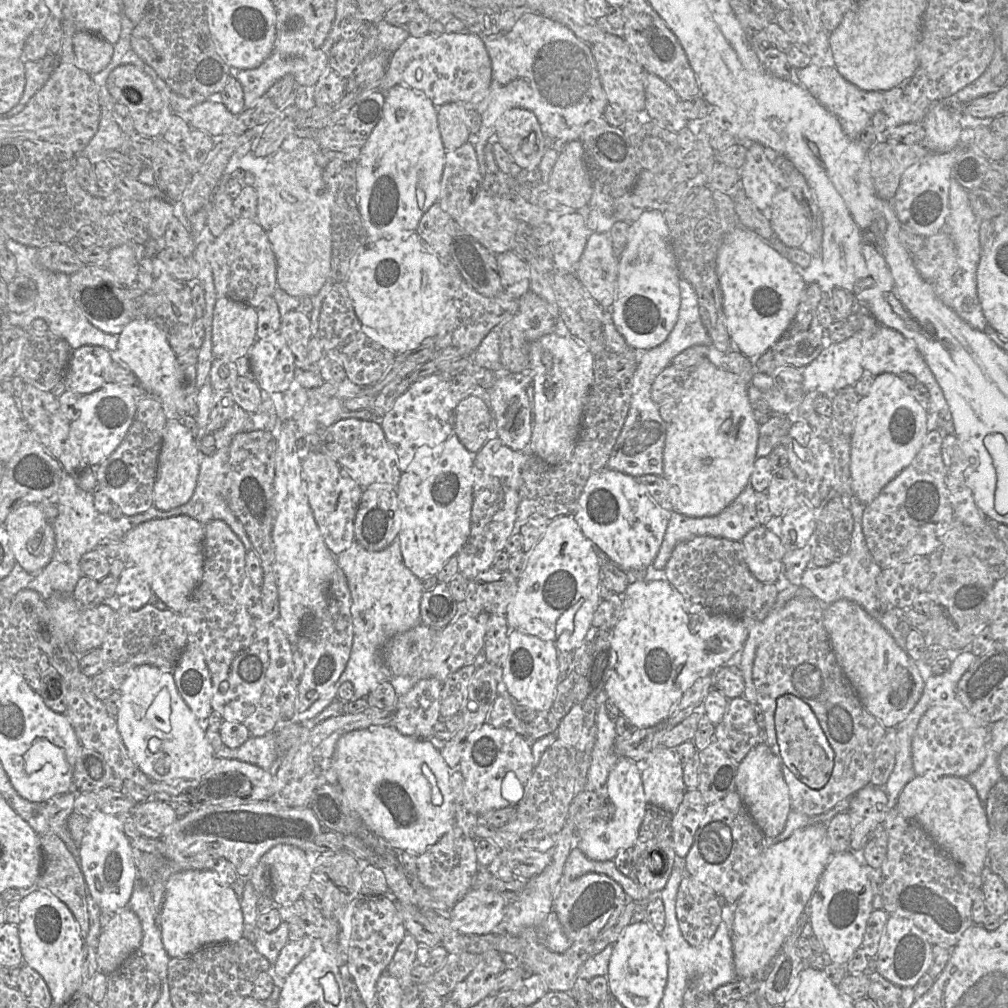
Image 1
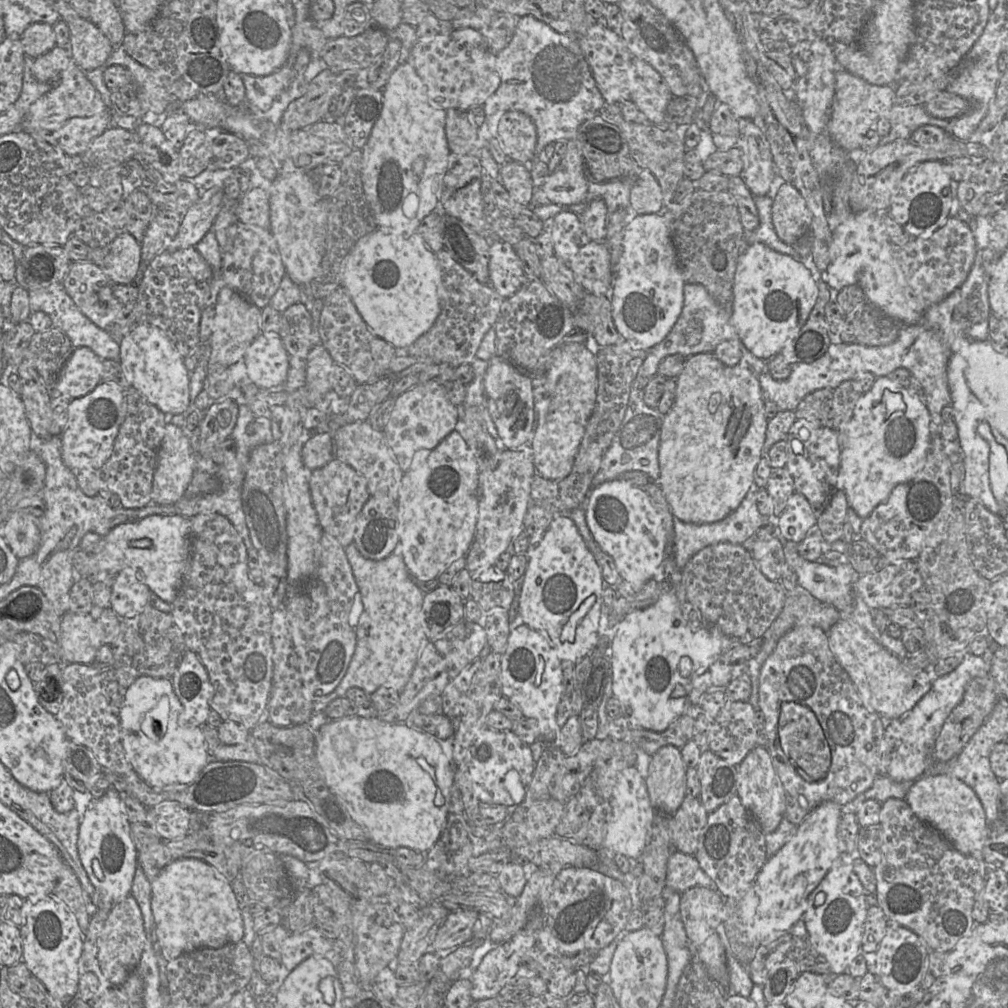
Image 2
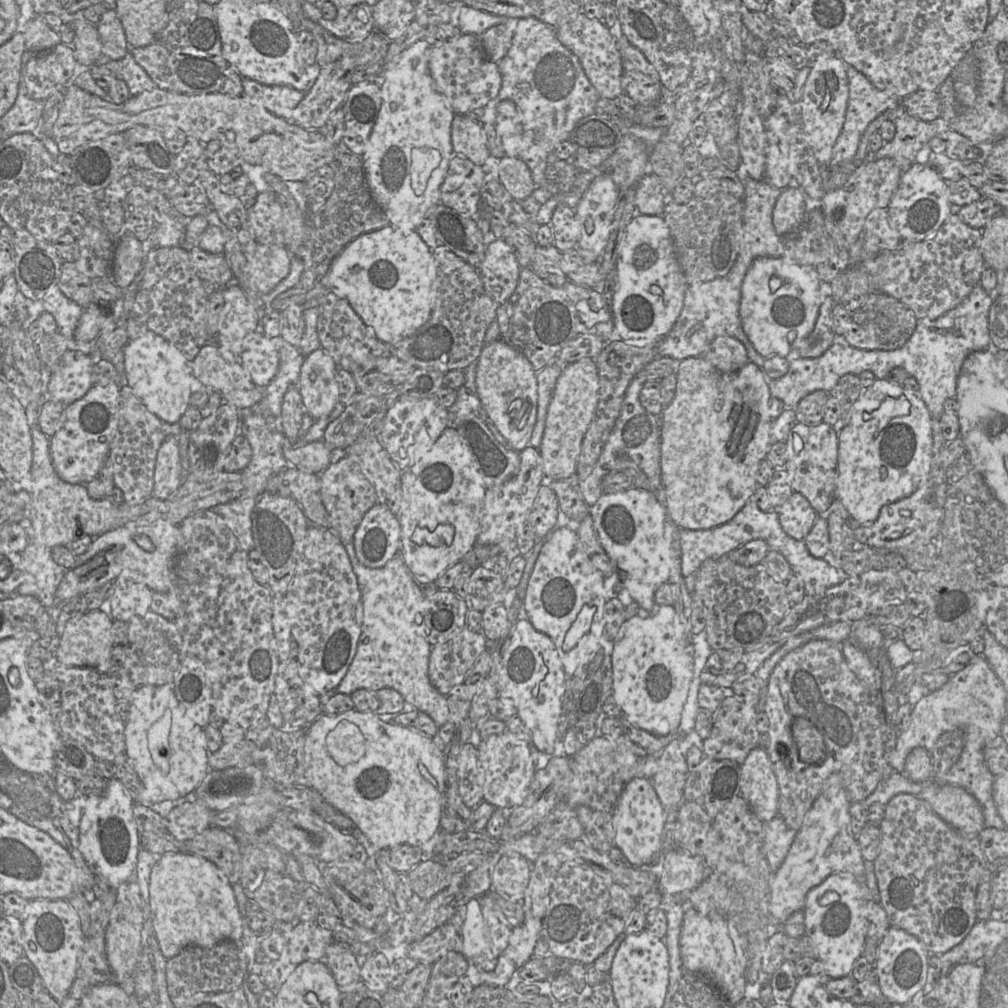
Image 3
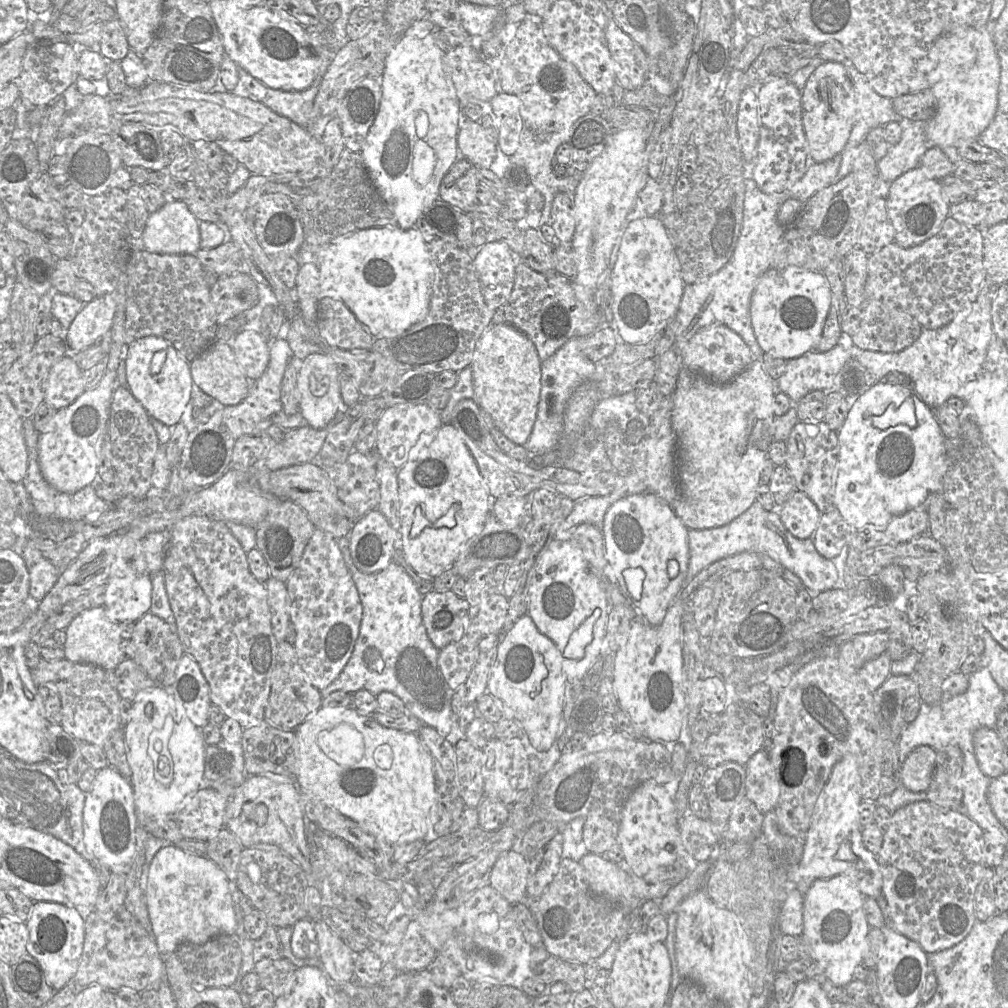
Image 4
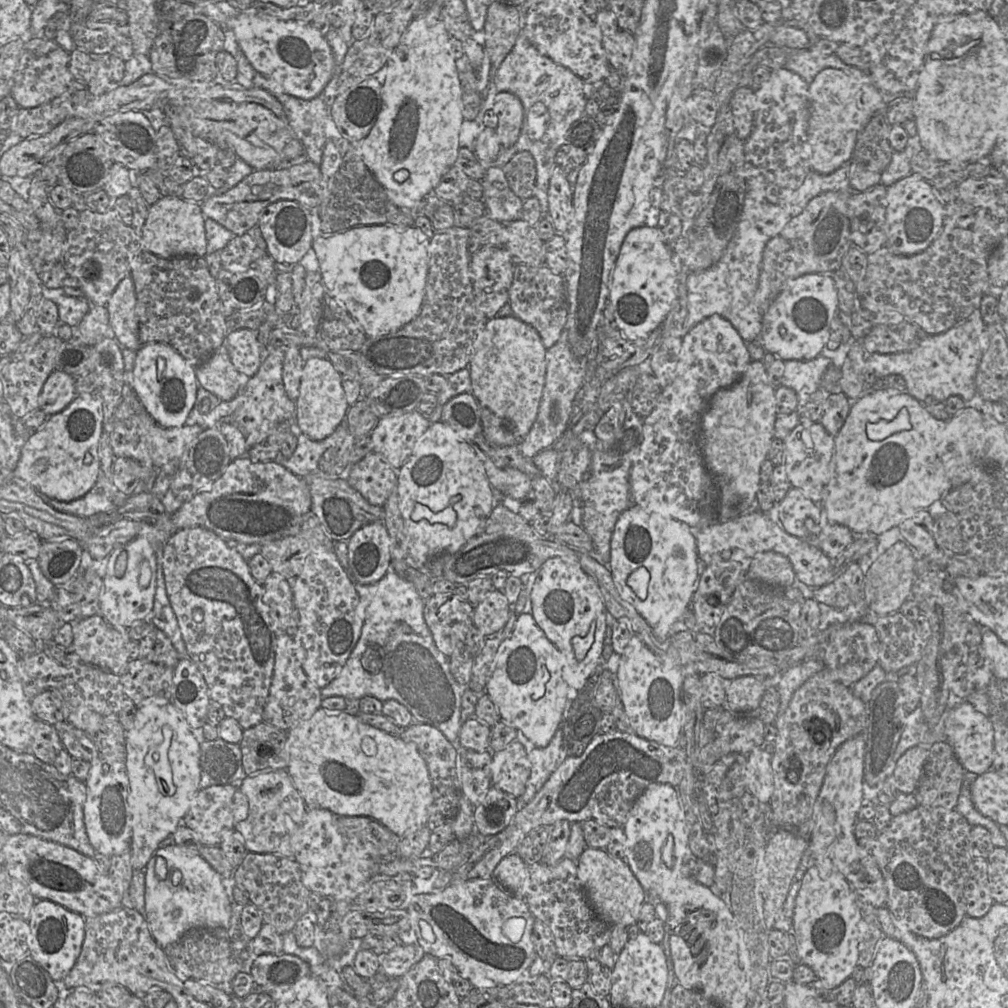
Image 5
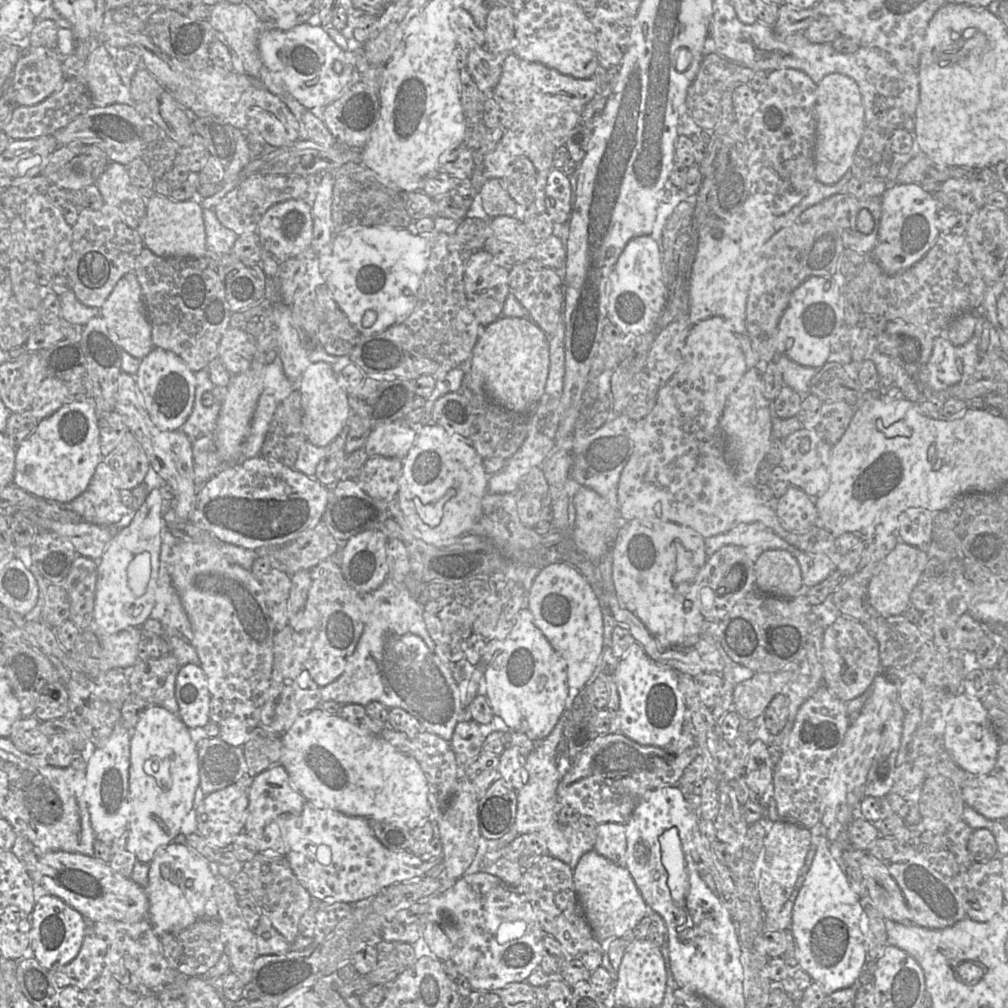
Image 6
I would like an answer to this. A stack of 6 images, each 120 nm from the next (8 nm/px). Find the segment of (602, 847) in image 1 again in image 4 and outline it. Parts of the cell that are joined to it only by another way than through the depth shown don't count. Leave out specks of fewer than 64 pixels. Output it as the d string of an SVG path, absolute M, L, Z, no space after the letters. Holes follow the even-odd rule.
M648 780L638 785L628 797L618 824L617 841L630 870L643 877L659 867L671 867L675 862L692 872L697 862L682 843L674 800L664 785Z

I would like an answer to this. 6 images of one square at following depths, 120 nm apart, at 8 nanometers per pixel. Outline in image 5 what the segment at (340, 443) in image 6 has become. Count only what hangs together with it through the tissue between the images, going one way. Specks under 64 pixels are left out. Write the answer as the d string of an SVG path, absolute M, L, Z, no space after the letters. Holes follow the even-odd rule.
M344 419L336 430L323 440L315 441L305 434L297 433L297 446L290 457L280 454L274 459L293 474L305 478L307 475L319 470L319 460L325 450L333 446L337 439L343 437L348 430L347 420Z

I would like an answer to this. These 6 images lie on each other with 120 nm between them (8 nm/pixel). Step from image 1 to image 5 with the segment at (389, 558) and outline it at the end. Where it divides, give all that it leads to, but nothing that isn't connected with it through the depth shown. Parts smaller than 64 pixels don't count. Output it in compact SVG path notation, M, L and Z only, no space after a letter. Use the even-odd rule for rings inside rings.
M348 541L334 542L334 552L365 606L365 620L355 648L338 676L321 689L322 697L341 696L346 700L360 700L364 696L373 696L382 702L397 700L410 711L414 723L436 727L452 743L459 736L462 725L461 697L468 686L461 686L456 682L450 672L449 658L436 647L424 619L425 600L420 597L414 584L400 577L393 567L375 583L360 583L349 567Z

